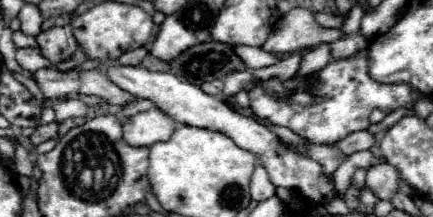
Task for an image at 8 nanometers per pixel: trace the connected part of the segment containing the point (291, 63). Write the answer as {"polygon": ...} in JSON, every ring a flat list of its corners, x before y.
{"polygon":[[308,48,304,50,298,50,298,52,292,52,288,58,284,60,278,60,276,64,272,66,266,66,266,68,258,68,254,70,254,80,260,82,264,78,270,78,270,76,280,76,280,78,290,78,298,68,300,68,300,62,304,60]]}

